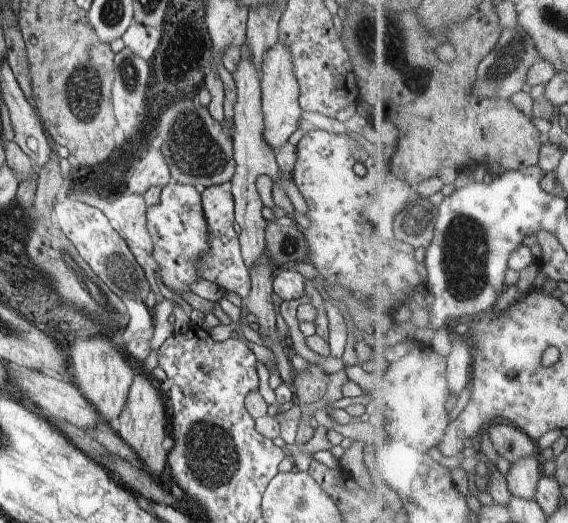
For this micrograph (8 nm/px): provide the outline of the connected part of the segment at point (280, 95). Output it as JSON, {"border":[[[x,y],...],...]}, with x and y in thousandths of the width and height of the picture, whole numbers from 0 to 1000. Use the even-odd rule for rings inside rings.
{"border":[[[493,76],[468,96],[460,134],[461,218],[465,218],[465,268],[482,289],[496,283],[507,264],[525,249],[532,222],[532,207],[525,195],[528,164],[518,145],[514,96],[500,88]]]}

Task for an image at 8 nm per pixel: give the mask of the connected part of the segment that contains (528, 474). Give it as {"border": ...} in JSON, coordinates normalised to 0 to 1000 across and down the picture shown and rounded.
{"border":[[[926,872],[905,883],[894,904],[896,924],[907,948],[944,954],[958,899],[947,872]]]}

